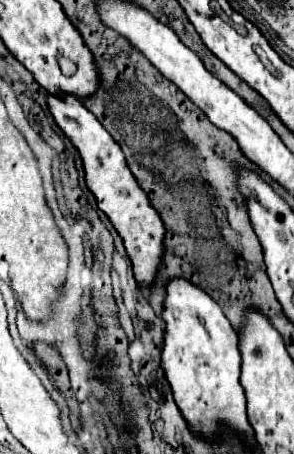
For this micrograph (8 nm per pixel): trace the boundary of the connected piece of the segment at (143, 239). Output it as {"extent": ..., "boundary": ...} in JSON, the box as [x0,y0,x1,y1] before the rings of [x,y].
{"extent":[46,94,164,284],"boundary":[[[50,94],[46,96],[48,108],[54,116],[54,122],[66,134],[66,138],[74,144],[78,154],[84,162],[84,178],[88,190],[94,194],[98,208],[110,218],[112,226],[124,240],[124,248],[134,268],[134,276],[138,284],[150,284],[156,276],[160,258],[162,258],[162,238],[164,238],[164,224],[160,214],[152,208],[146,192],[138,186],[136,178],[132,176],[130,168],[126,166],[126,158],[120,146],[112,140],[112,136],[104,130],[104,126],[96,120],[96,116],[84,108],[84,104],[72,94]]]}

